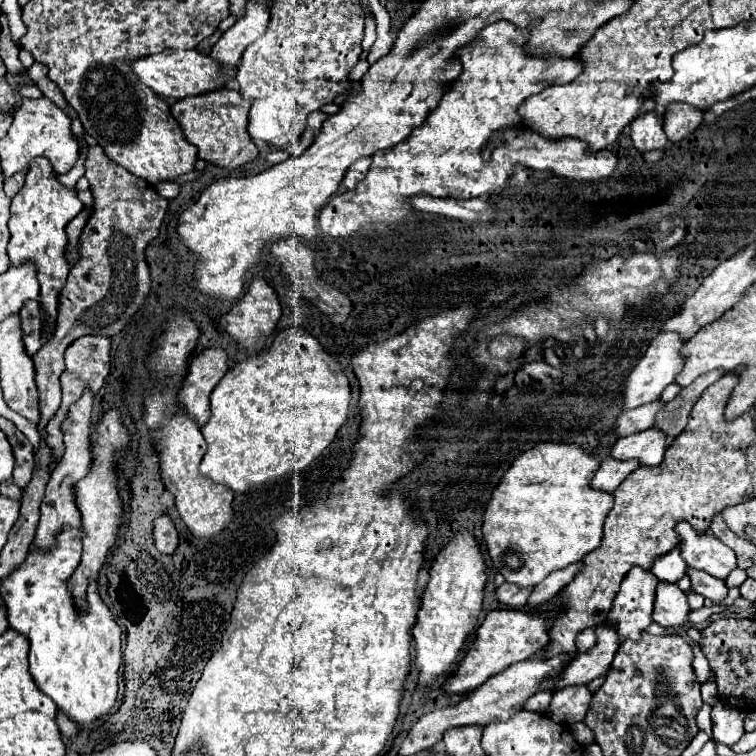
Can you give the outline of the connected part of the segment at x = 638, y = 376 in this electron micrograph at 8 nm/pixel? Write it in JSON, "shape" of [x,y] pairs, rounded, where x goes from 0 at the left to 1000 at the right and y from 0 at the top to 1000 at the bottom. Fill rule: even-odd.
{"shape":[[[880,438],[872,440],[858,462],[853,464],[853,470],[848,472],[848,478],[840,483],[837,493],[832,493],[829,507],[827,507],[827,541],[835,538],[845,538],[851,533],[858,533],[864,528],[869,528],[874,522],[874,517],[893,504],[893,499],[901,493],[901,485],[906,483],[906,472],[901,472],[901,459],[909,454],[909,448],[903,448],[898,440],[893,438]]]}

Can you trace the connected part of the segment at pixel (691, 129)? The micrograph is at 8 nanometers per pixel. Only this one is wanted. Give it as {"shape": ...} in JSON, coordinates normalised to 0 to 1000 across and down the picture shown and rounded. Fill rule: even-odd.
{"shape":[[[893,139],[893,144],[888,144],[888,149],[882,152],[882,160],[877,160],[877,171],[888,189],[898,189],[914,176],[919,176],[927,160],[930,160],[930,149],[919,149],[919,144],[909,144],[909,139]]]}

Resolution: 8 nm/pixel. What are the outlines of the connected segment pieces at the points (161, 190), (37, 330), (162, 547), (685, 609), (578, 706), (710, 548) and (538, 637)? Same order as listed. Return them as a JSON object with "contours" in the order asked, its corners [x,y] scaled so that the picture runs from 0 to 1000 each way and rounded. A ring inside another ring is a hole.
{"contours":[[[[213,242],[210,247],[205,247],[208,250],[208,255],[213,258],[213,261],[218,261],[221,266],[226,266],[226,263],[231,263],[234,258],[237,258],[237,242]]],[[[36,398],[36,403],[30,403],[30,409],[25,411],[28,433],[30,433],[30,454],[33,454],[33,464],[38,472],[44,472],[57,459],[52,417],[54,417],[54,411],[52,411],[49,398]]],[[[216,679],[202,689],[202,716],[205,716],[205,724],[213,731],[226,734],[234,726],[237,705],[234,705],[231,692],[229,692],[229,687],[224,681]]],[[[872,769],[866,782],[866,808],[864,808],[866,824],[877,829],[898,829],[909,821],[911,808],[914,806],[909,800],[909,787],[893,771]]],[[[753,906],[731,917],[724,943],[729,943],[729,948],[745,959],[758,959],[774,951],[779,930],[782,914],[776,906]]],[[[898,689],[893,705],[898,708],[901,737],[911,750],[927,753],[948,766],[959,766],[975,750],[972,731],[938,702],[925,705],[909,689]]],[[[655,806],[647,808],[636,829],[631,832],[628,851],[618,861],[615,872],[610,874],[602,893],[589,903],[594,917],[618,917],[639,906],[655,890],[671,885],[681,874],[694,874],[697,869],[710,866],[726,851],[726,819],[713,816],[702,808],[689,806]]]]}

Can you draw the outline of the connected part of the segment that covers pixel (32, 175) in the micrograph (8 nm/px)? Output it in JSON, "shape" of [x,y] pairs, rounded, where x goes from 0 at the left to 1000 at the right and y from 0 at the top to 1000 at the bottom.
{"shape":[[[57,208],[41,216],[33,245],[15,263],[15,290],[12,290],[15,319],[9,335],[17,353],[25,353],[30,348],[46,351],[49,369],[54,377],[52,401],[60,409],[60,414],[75,414],[75,393],[91,364],[91,348],[86,343],[86,327],[91,313],[86,308],[86,300],[107,279],[110,269],[102,263],[102,255],[97,250],[86,250],[75,239],[75,231],[70,229],[65,213]]]}

